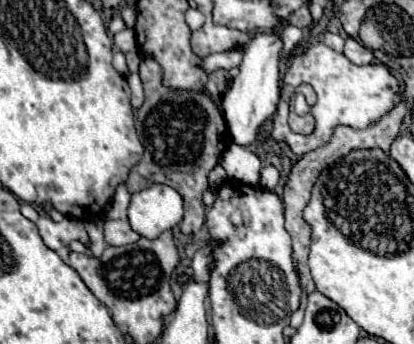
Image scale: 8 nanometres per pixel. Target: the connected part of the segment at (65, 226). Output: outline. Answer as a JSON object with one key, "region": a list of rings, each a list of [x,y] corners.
{"region":[[[41,213],[41,217],[37,219],[37,227],[39,227],[39,233],[41,233],[45,245],[53,251],[59,251],[59,249],[67,247],[75,239],[81,239],[83,243],[89,245],[89,237],[87,237],[87,233],[83,229],[83,223],[79,219],[65,217],[63,221],[55,223],[51,217]]]}

